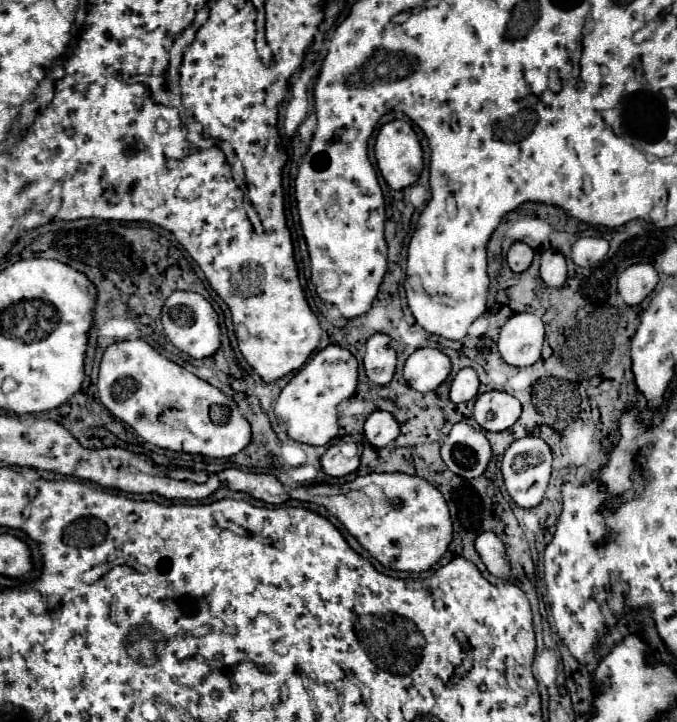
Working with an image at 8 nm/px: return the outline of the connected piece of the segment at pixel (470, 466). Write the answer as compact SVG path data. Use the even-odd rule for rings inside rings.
M456 423L440 447L440 455L452 473L462 479L474 479L484 473L492 451L484 431Z

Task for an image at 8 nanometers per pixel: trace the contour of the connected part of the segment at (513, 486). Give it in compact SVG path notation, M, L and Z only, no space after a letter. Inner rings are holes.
M538 437L518 439L504 453L500 469L502 469L506 491L512 497L512 501L518 507L522 507L522 509L532 509L532 507L536 507L542 501L544 491L548 487L548 479L550 479L550 471L552 471L550 447L542 439L538 439Z

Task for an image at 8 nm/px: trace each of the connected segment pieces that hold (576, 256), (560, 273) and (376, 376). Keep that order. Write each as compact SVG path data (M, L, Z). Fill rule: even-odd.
M580 237L572 245L572 261L578 267L596 265L608 253L608 241L600 237Z
M544 251L540 261L540 277L548 287L562 287L566 281L566 261L558 251Z
M374 335L366 341L364 353L364 371L368 379L376 385L390 383L396 369L396 351L388 335Z

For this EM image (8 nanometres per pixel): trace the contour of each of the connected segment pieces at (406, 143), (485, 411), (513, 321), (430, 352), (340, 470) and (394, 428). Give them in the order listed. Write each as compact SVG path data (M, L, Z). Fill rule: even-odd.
M394 119L380 127L374 155L384 181L392 189L404 189L416 183L424 161L422 147L410 123Z
M488 391L476 397L474 419L486 431L504 431L516 423L522 405L516 397L504 391Z
M516 313L500 329L498 351L508 365L528 367L540 359L544 325L534 313Z
M418 349L414 351L404 365L404 379L406 383L420 391L428 393L434 391L448 375L450 375L450 359L438 349Z
M342 437L336 445L330 445L328 451L322 455L320 467L322 467L322 471L326 475L330 475L330 477L344 477L344 475L348 475L348 473L352 473L352 471L358 469L360 455L348 459L348 457L344 457L340 453L340 445L342 443L348 443L348 441L350 441L350 437Z
M374 411L364 423L364 437L376 449L386 447L400 435L396 419L386 411Z

